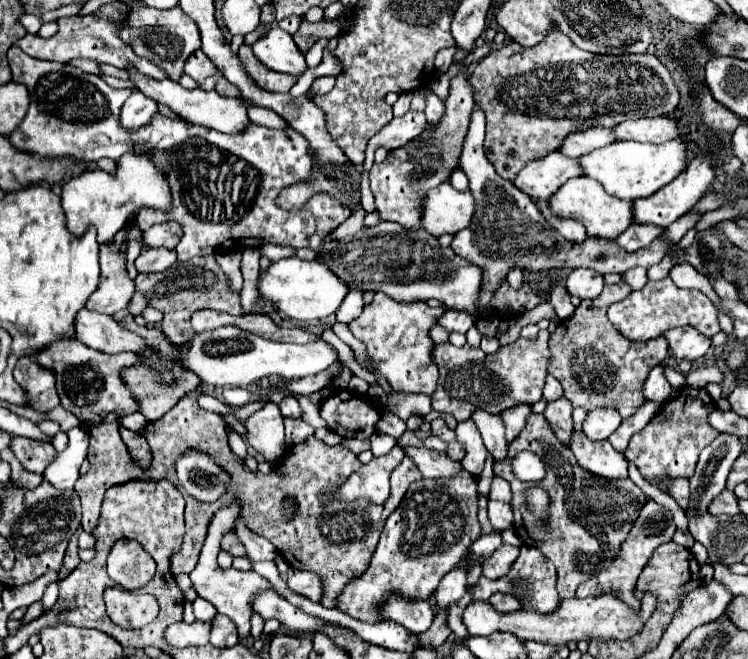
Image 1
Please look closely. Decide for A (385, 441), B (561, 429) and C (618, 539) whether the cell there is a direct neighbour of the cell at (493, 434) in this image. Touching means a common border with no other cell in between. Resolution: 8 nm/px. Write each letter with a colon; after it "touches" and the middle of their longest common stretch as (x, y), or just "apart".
A: apart
B: apart
C: touches (506, 455)

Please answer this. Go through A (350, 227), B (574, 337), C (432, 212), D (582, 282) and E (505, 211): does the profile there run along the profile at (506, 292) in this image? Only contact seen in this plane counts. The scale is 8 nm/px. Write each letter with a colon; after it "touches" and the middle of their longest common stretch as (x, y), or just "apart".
A: touches (347, 236)
B: apart
C: touches (429, 232)
D: apart
E: touches (481, 279)

